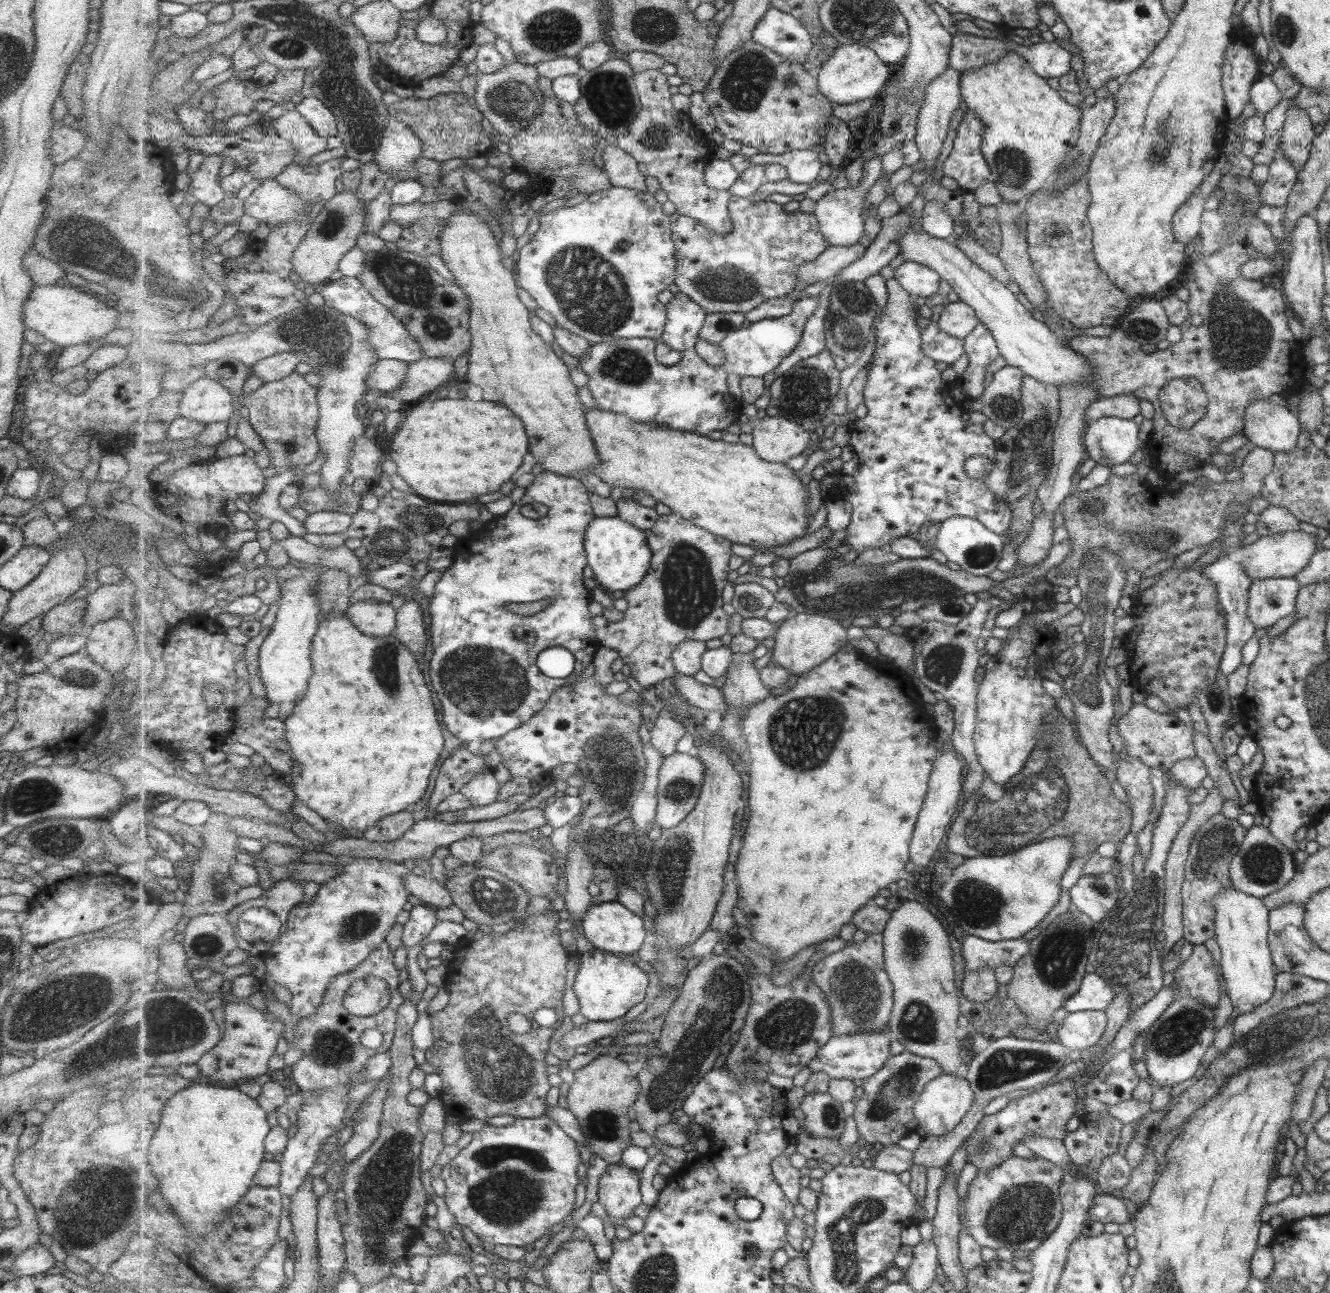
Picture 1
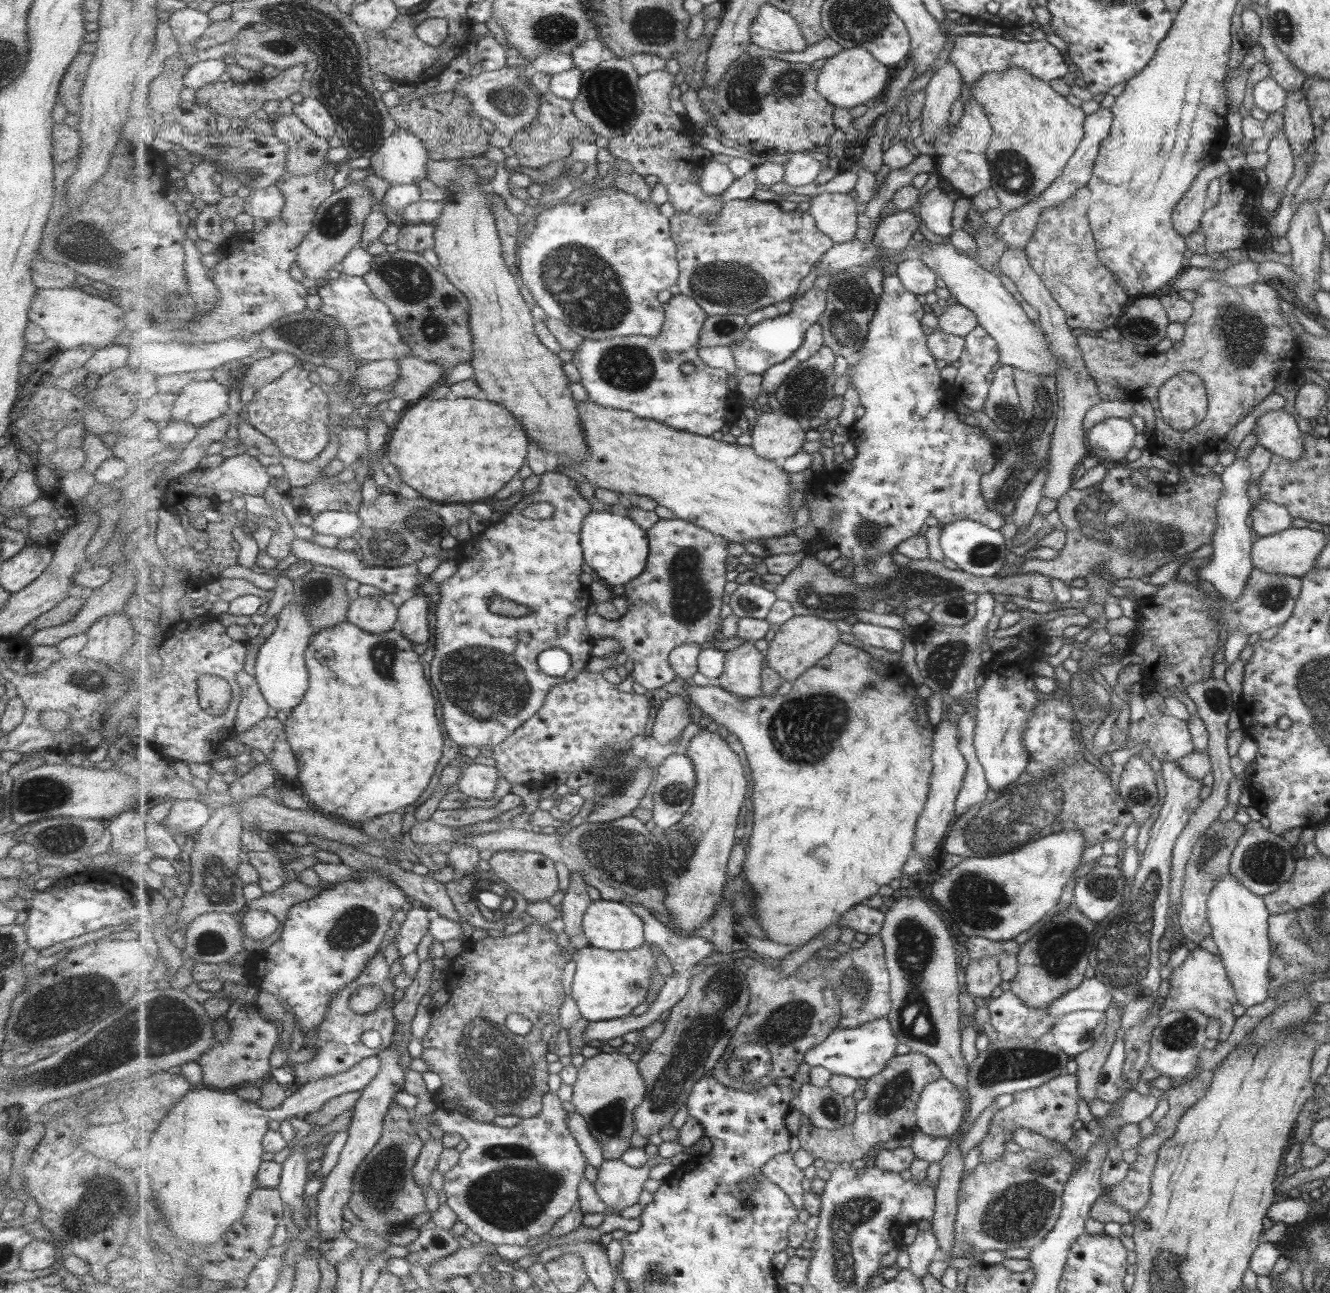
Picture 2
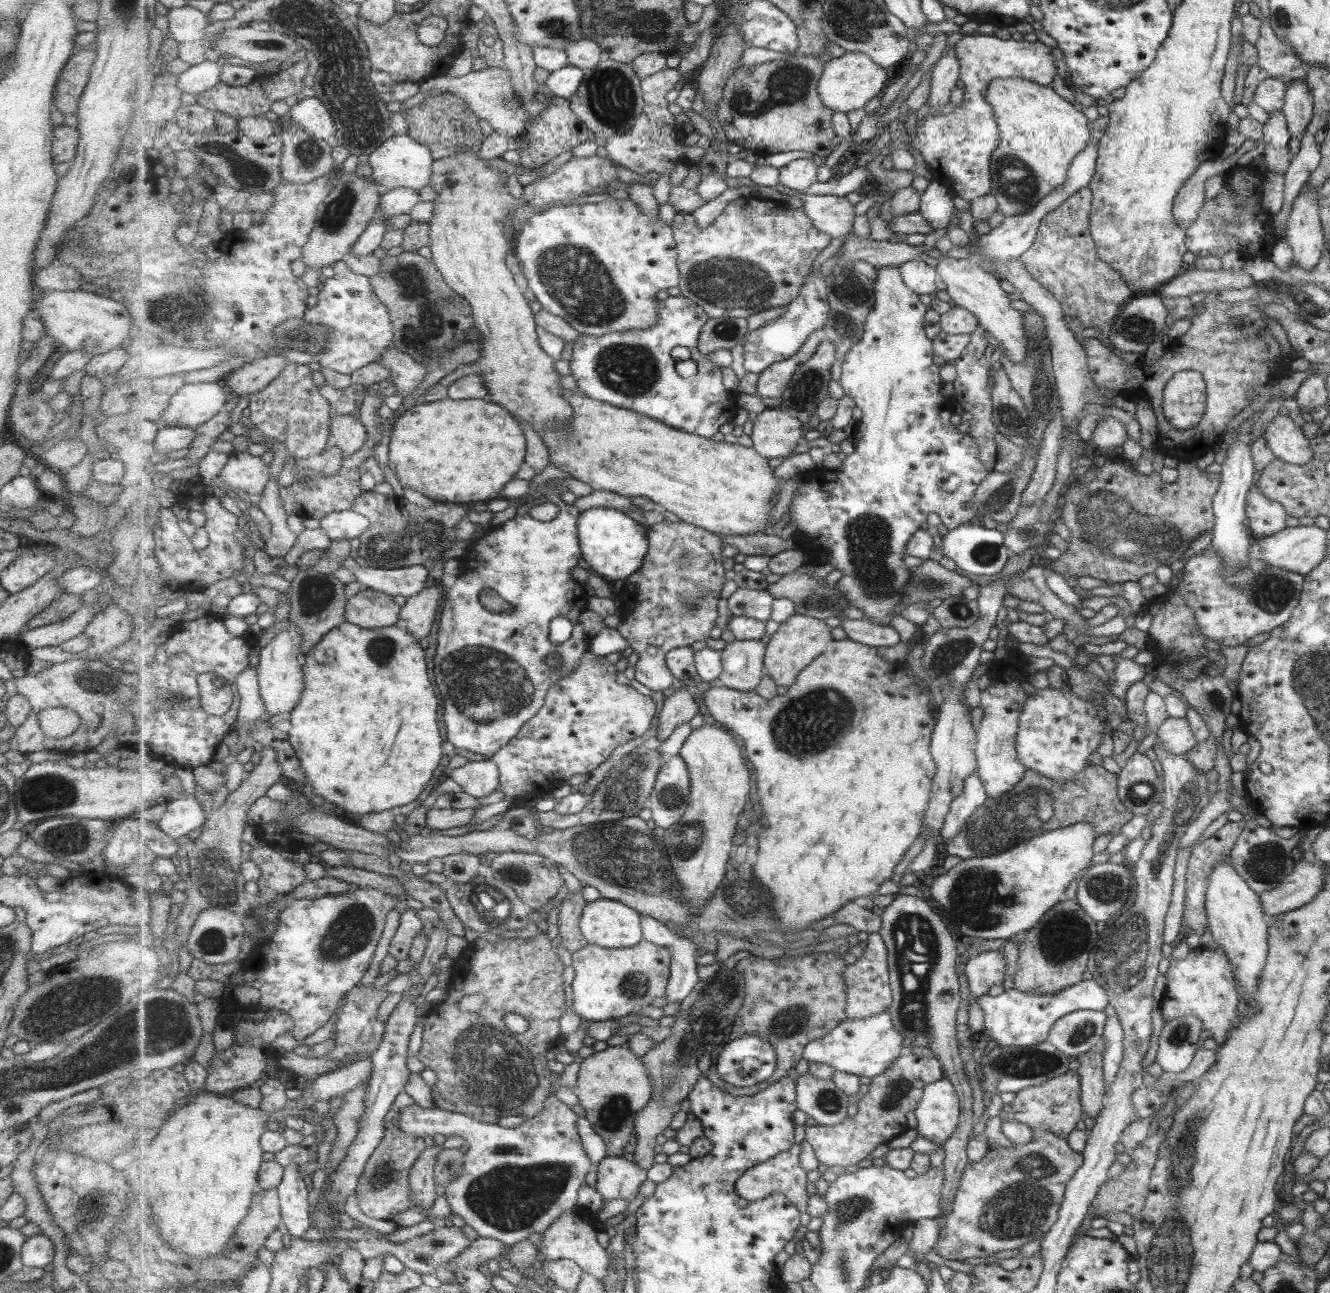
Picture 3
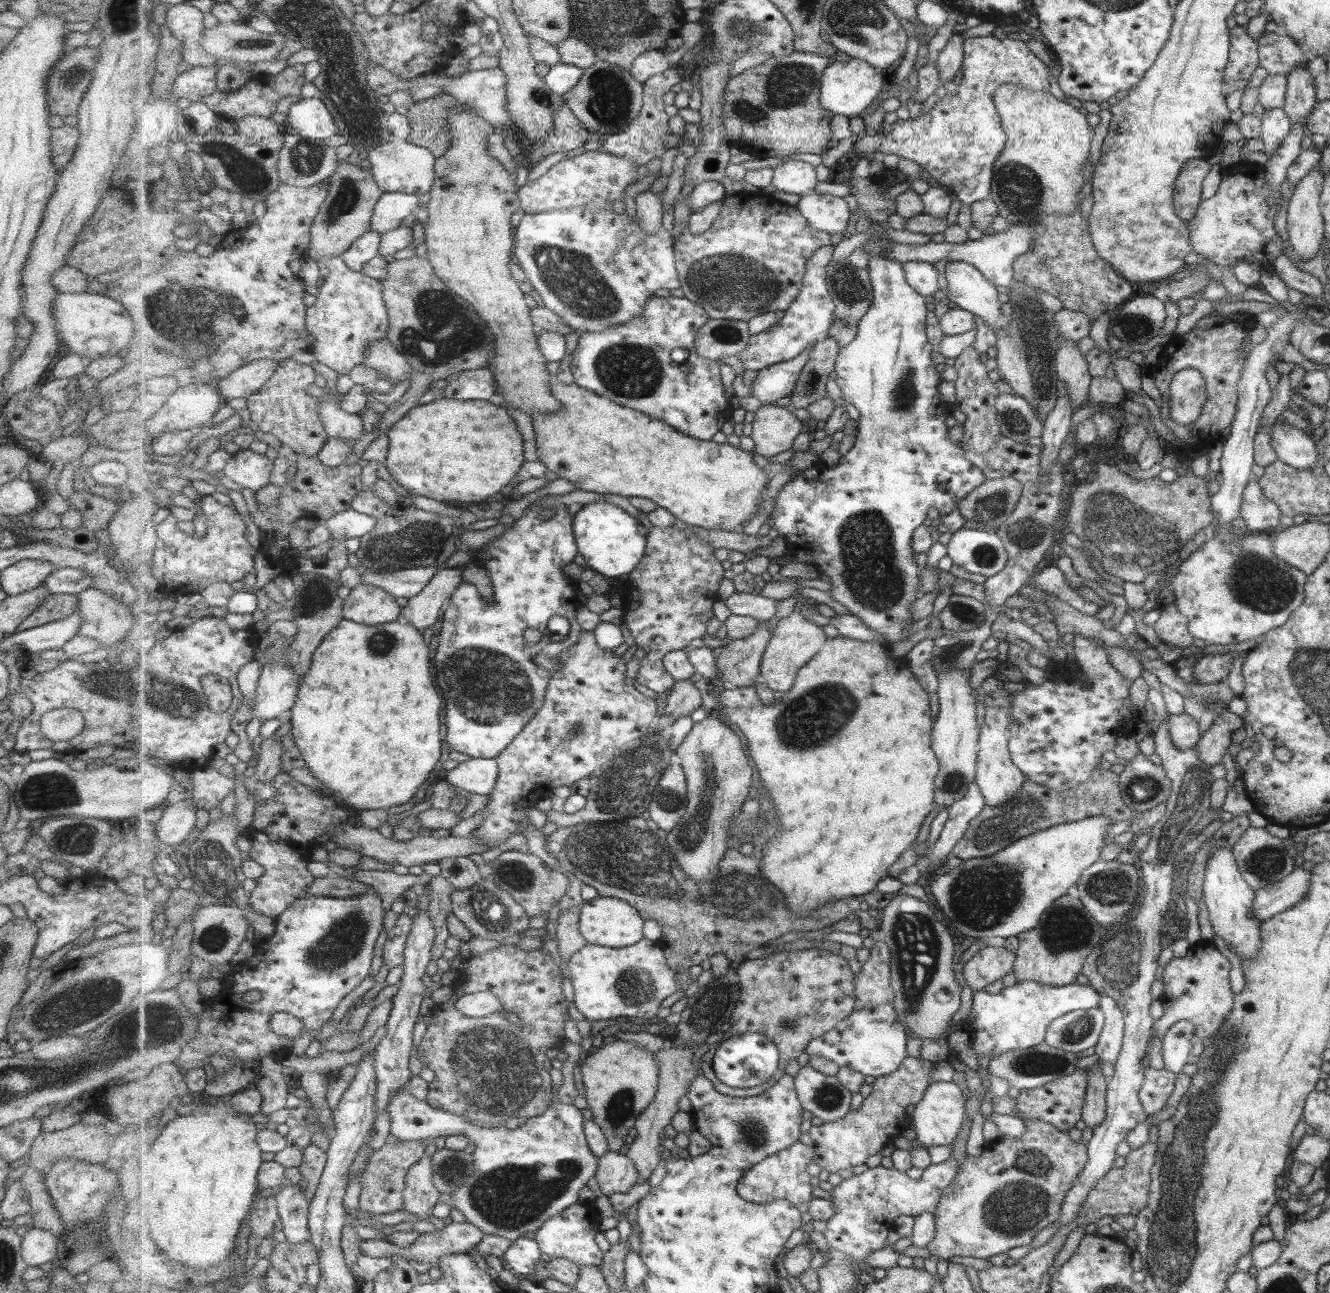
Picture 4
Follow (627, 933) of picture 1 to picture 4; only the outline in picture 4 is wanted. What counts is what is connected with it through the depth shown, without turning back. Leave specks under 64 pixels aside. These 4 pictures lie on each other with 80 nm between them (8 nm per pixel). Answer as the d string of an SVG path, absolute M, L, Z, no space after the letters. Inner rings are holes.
M597 896L581 905L580 931L589 945L625 948L641 942L644 936L645 919L637 907L620 898Z

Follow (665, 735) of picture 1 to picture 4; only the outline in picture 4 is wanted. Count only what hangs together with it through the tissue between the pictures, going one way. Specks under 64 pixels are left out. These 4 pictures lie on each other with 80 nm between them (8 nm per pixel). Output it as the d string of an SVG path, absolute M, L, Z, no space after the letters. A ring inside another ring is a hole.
M689 679L676 681L666 702L664 714L672 716L674 720L682 716L689 716L693 714L693 710L703 706L701 692Z

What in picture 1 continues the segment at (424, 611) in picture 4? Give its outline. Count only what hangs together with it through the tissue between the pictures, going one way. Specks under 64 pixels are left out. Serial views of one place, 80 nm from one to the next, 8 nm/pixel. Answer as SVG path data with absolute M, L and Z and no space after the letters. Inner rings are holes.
M415 600L406 602L398 610L397 627L392 634L404 642L413 652L427 648L429 636L427 636L425 616L423 616L419 602L415 602Z

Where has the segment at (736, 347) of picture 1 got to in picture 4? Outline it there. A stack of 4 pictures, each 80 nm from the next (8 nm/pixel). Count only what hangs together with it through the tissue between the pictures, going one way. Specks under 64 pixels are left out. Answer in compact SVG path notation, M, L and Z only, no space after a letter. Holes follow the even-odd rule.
M827 245L813 253L804 276L804 290L786 310L785 316L773 328L752 335L747 348L738 354L745 370L760 371L781 361L801 356L812 344L817 344L823 332L830 332L836 318L836 302L828 289L828 265L835 254L833 245Z

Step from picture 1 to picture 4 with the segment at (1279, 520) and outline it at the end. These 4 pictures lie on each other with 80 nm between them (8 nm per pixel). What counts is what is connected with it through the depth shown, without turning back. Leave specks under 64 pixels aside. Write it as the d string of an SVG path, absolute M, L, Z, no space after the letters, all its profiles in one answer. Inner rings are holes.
M1254 477L1249 479L1241 492L1239 518L1245 523L1245 531L1259 534L1279 526L1281 512L1275 503L1265 498L1259 483Z

